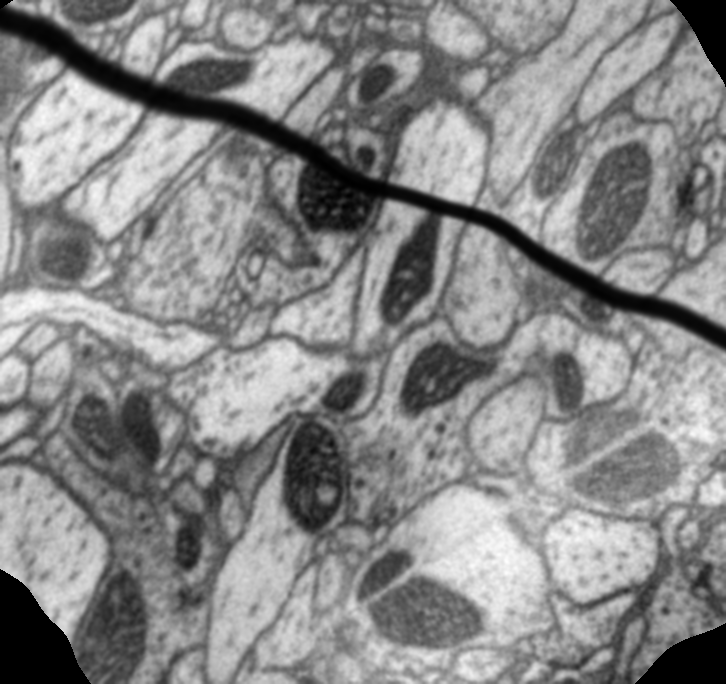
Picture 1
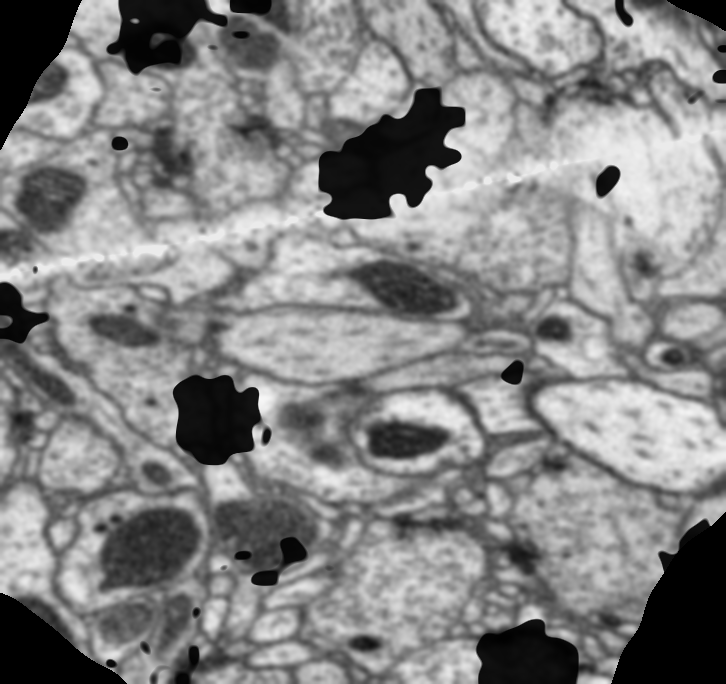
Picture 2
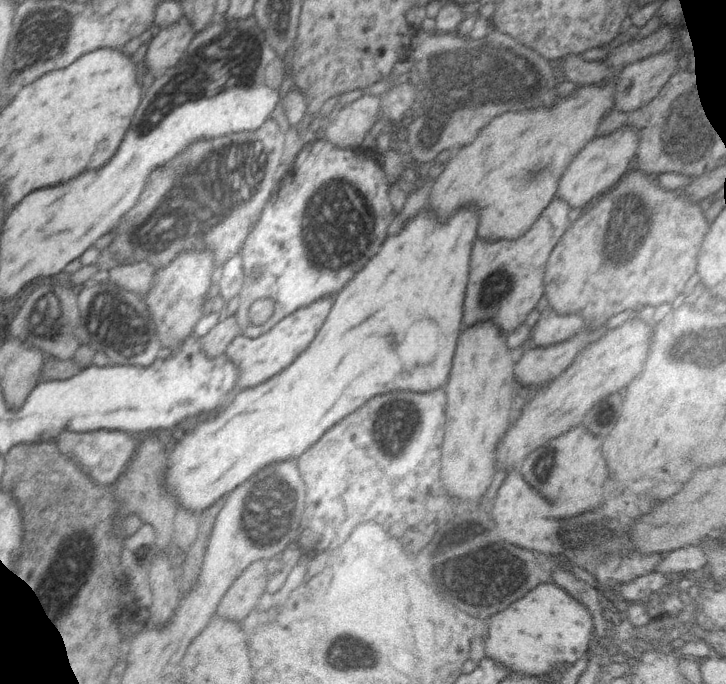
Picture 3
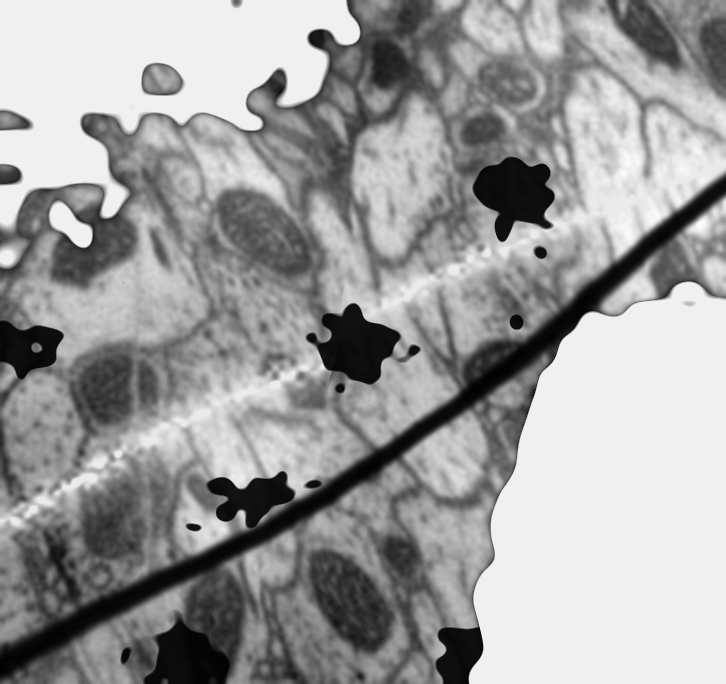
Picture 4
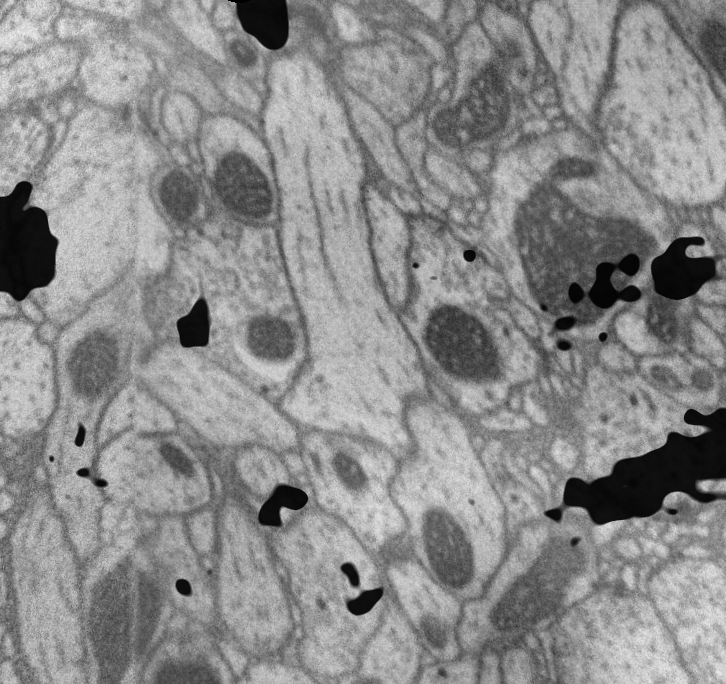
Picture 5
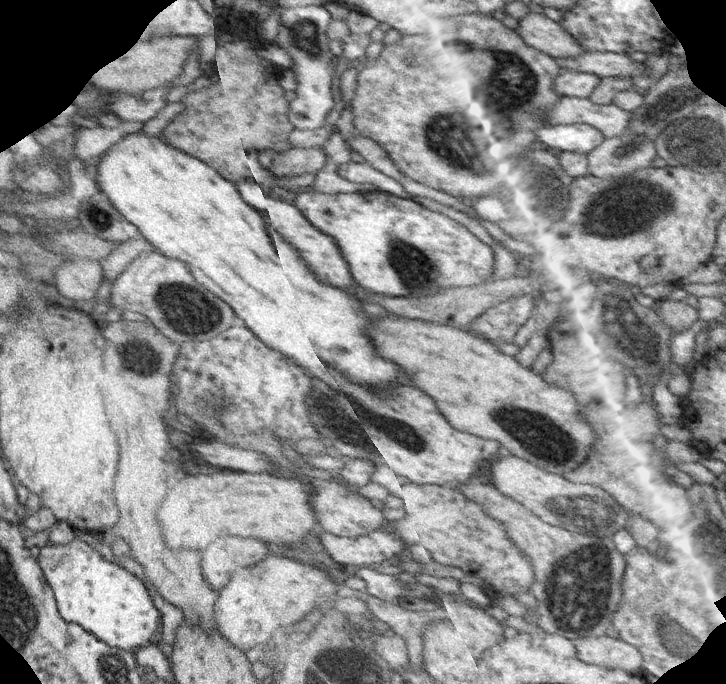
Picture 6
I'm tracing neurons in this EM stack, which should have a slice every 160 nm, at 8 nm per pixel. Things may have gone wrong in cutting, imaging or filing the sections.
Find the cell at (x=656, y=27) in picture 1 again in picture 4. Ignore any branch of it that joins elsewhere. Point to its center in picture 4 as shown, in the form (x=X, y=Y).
(x=433, y=636)

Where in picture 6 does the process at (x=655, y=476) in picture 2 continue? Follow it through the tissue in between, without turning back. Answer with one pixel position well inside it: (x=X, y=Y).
(x=179, y=203)

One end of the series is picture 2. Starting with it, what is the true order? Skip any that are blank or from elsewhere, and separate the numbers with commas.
2, 6, 5, 3, 4, 1

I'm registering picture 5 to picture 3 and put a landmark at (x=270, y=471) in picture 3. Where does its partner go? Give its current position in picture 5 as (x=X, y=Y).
(x=280, y=206)

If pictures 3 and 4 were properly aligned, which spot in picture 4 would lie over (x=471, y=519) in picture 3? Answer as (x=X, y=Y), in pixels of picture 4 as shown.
(x=161, y=403)

